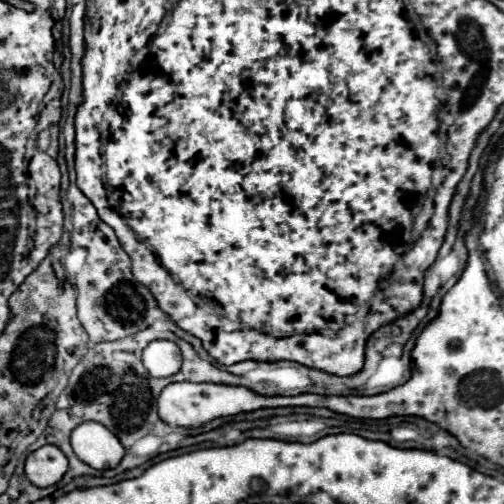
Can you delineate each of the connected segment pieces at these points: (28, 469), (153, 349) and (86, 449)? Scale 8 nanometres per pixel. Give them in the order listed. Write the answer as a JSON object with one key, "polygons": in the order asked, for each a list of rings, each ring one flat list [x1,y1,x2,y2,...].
{"polygons":[[[53,444,41,446,39,450,31,452,25,460,25,474,29,482,39,488,57,484,65,472,67,472,67,458]],[[153,340,143,350,143,364,155,378,165,378,181,368,181,350,171,340]],[[83,422,71,432,71,446,79,460,91,468,115,468,125,456,125,448,101,422]]]}

